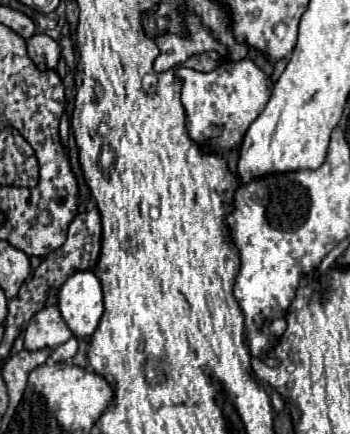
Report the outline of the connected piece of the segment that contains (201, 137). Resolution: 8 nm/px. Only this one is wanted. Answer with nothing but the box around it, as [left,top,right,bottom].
[175,59,273,151]

